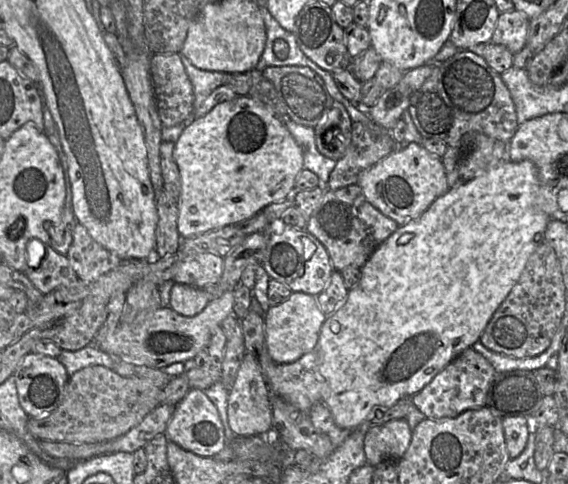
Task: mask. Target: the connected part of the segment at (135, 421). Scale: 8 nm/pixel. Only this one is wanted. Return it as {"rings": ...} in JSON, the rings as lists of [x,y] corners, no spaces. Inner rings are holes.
{"rings":[[[88,366],[70,375],[59,406],[40,418],[28,419],[28,430],[38,440],[71,444],[92,444],[118,438],[141,423],[144,417],[161,404],[162,389],[146,379],[123,377],[104,366]]]}

